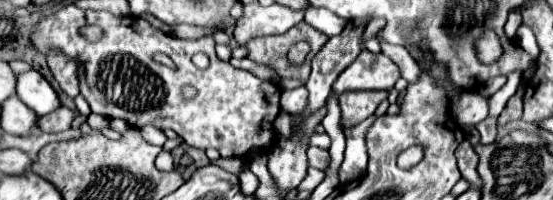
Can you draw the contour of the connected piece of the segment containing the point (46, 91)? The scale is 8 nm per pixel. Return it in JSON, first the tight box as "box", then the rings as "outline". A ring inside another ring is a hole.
{"box":[18,71,62,115],"outline":[[[28,71],[18,75],[18,97],[38,115],[48,115],[62,107],[58,93],[50,87],[50,83],[38,73],[38,71]]]}

